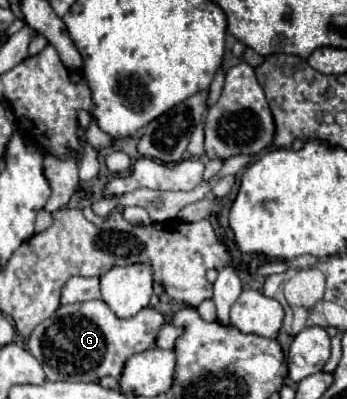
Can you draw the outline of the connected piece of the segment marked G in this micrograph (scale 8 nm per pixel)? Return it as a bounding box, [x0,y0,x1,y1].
[28,300,164,382]

